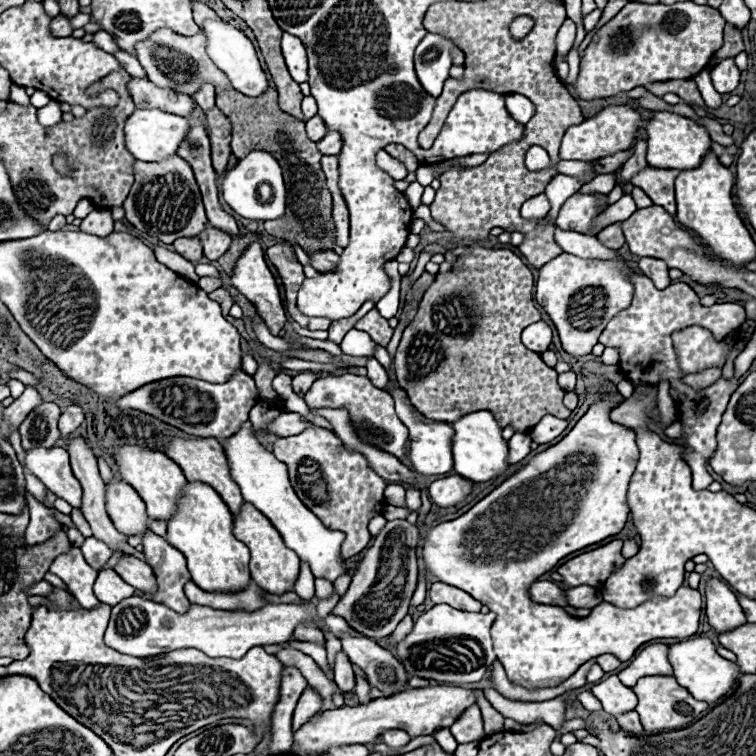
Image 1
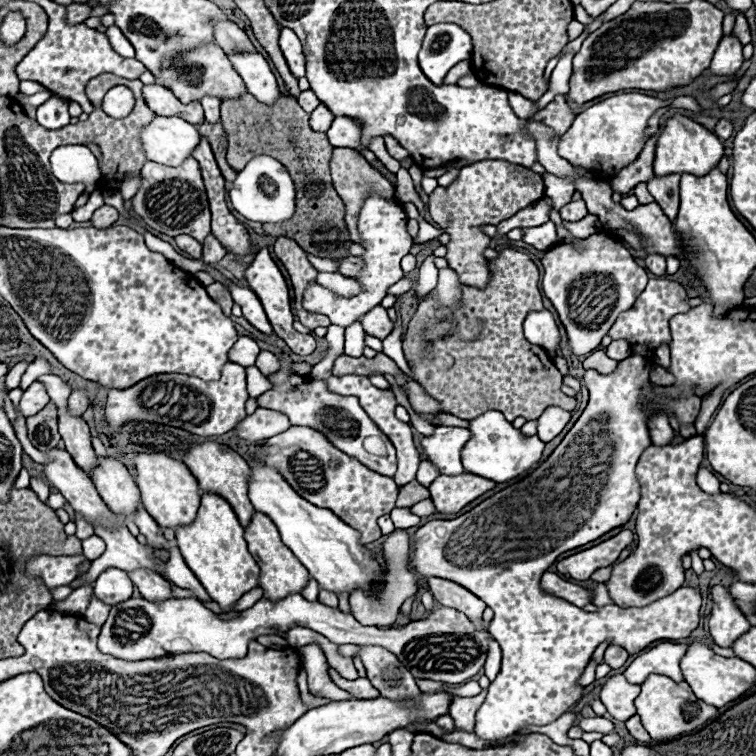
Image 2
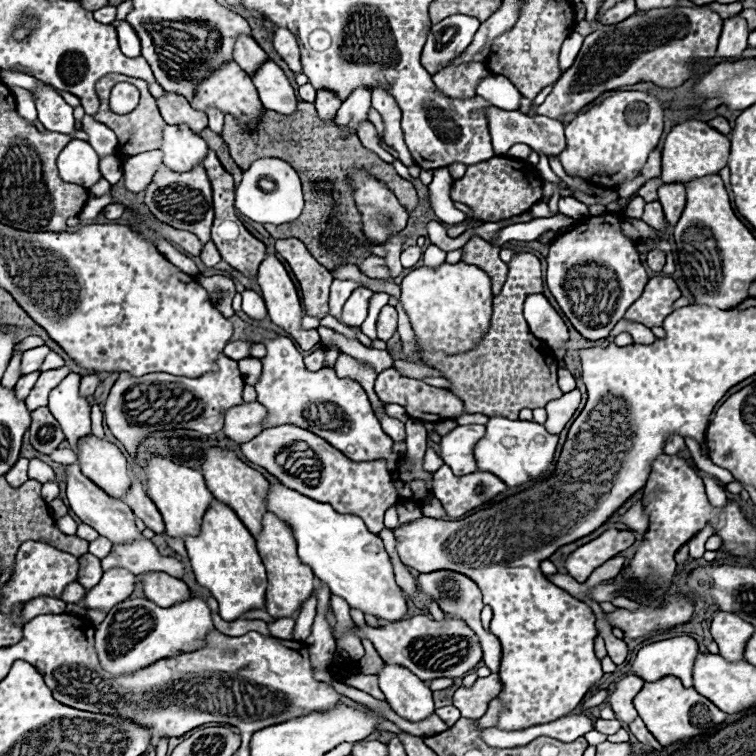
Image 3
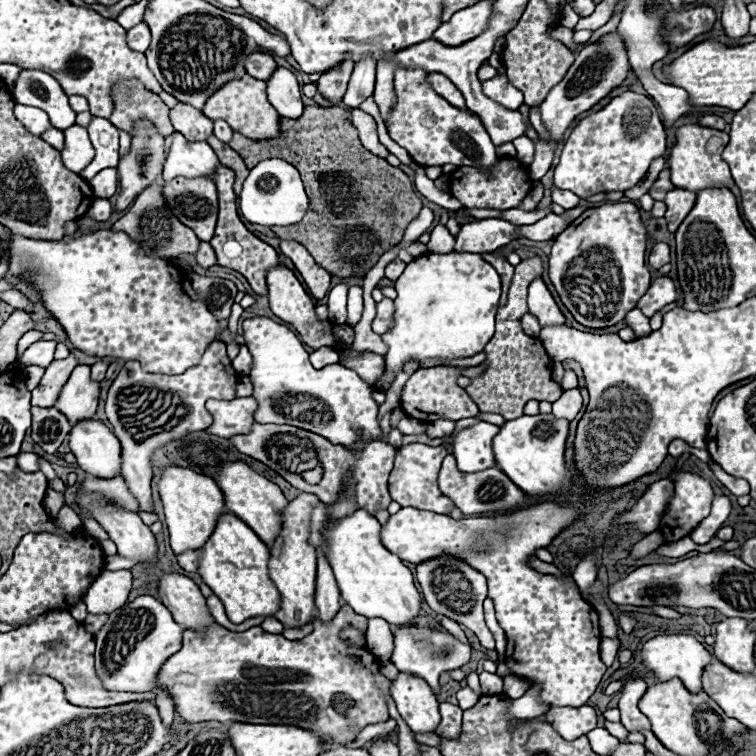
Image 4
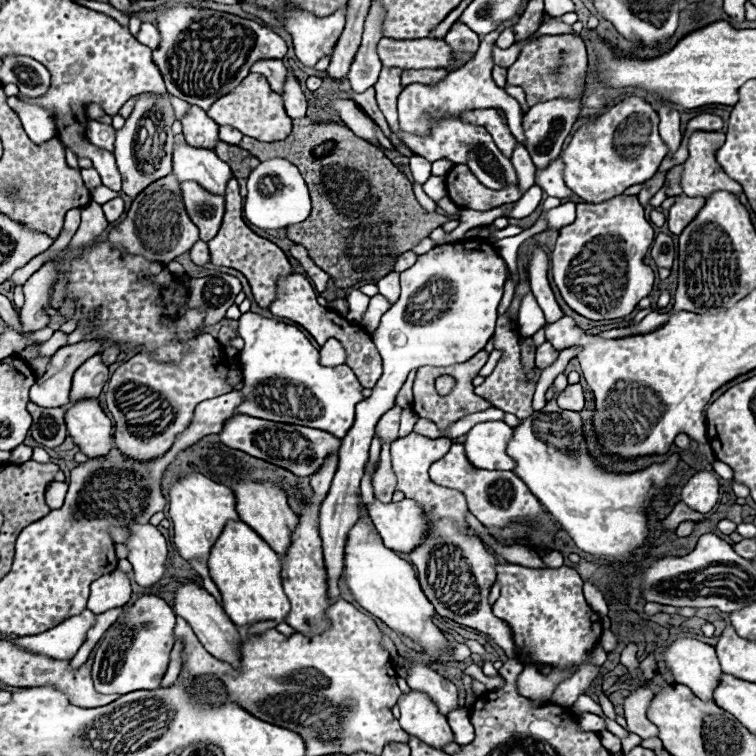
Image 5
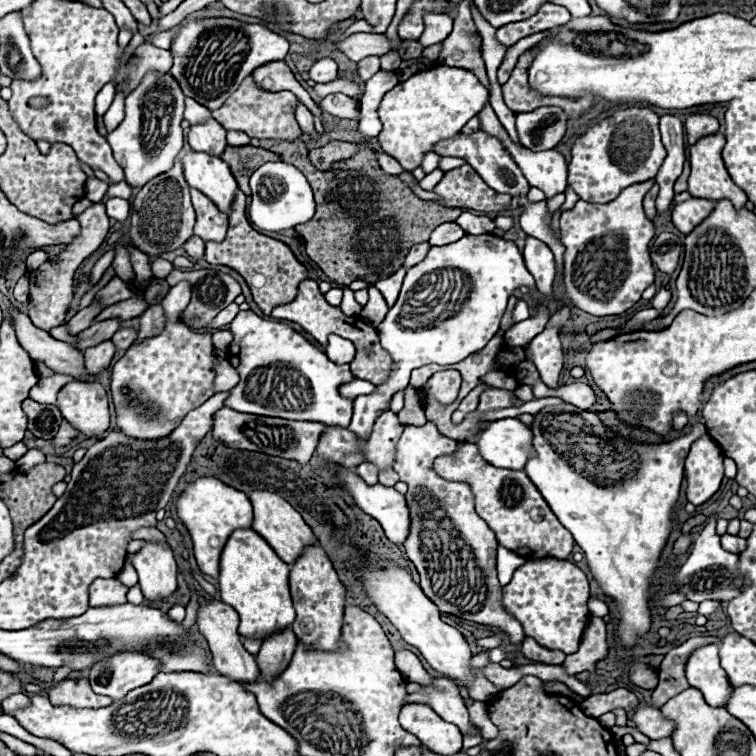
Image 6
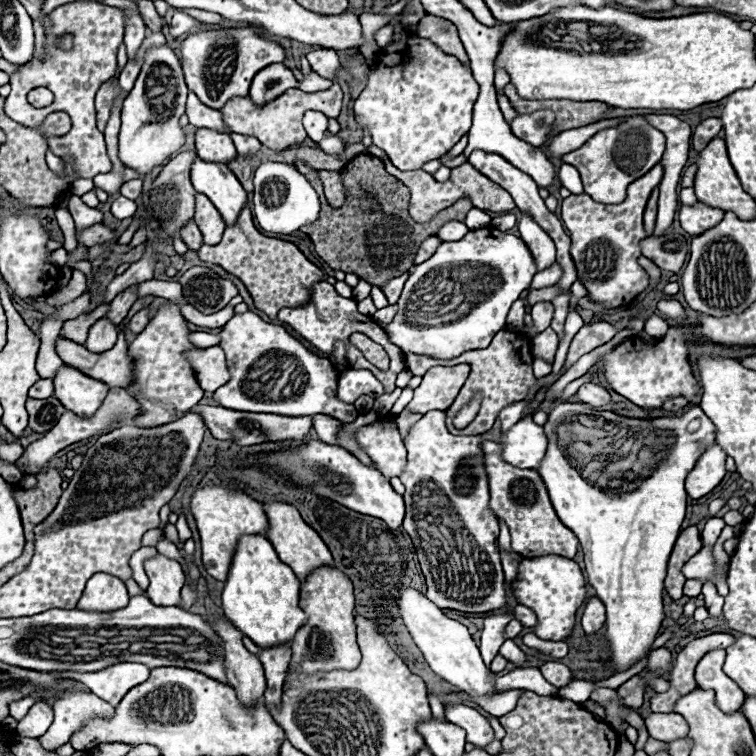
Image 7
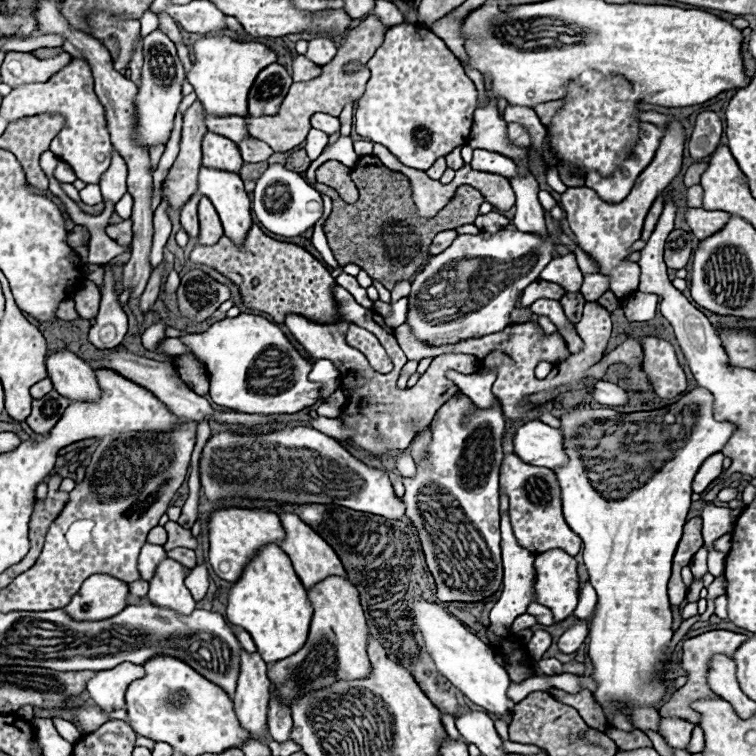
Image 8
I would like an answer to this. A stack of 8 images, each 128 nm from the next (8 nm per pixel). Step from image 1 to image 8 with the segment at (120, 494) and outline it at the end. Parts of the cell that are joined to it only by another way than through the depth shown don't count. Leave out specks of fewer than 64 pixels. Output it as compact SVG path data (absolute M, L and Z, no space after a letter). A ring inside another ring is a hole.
M56 350L46 358L48 378L54 388L70 402L96 402L100 398L100 386L94 378L94 370L70 350Z

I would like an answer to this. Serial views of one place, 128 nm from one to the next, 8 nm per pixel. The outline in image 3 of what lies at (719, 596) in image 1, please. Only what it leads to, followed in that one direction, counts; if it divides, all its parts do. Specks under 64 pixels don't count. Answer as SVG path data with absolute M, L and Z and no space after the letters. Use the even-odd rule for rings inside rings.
M718 610L712 618L710 632L714 642L720 646L720 656L730 662L738 662L738 660L744 660L742 652L744 652L746 640L754 634L754 626L750 626L748 622L742 622L742 618L738 618L736 614Z

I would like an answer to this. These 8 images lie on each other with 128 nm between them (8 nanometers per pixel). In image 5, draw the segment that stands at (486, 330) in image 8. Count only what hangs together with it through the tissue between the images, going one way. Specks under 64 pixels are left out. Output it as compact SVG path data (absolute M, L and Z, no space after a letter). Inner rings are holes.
M470 240L470 242L456 242L456 244L442 244L432 248L430 252L418 256L416 264L400 274L400 298L392 304L392 308L382 316L380 326L374 332L374 344L378 346L382 358L384 358L384 374L378 380L378 384L372 388L372 396L362 400L356 406L356 420L354 426L348 430L346 438L342 440L342 450L338 452L338 468L332 480L332 488L328 496L322 502L320 508L320 526L322 532L322 548L324 548L324 566L326 566L326 578L328 578L328 598L334 602L338 598L338 578L342 574L344 566L344 546L346 536L354 522L360 516L360 478L364 474L364 466L368 462L368 450L374 436L374 426L380 420L380 416L394 406L396 394L402 388L406 376L410 370L420 366L450 366L470 360L474 354L478 354L486 342L494 334L496 326L496 308L502 298L502 288L508 278L508 268L504 260L496 254L494 246L482 240ZM530 291L521 301L517 319L518 331L523 337L531 337L545 324L544 314Z

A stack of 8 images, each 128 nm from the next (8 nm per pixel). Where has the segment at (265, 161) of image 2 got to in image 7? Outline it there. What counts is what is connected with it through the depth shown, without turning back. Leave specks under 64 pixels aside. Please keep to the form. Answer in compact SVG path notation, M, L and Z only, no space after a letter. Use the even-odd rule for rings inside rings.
M264 162L258 166L254 174L252 202L254 202L254 218L258 220L258 226L276 234L296 232L300 226L312 224L320 212L318 194L310 186L310 182L294 166L282 162Z

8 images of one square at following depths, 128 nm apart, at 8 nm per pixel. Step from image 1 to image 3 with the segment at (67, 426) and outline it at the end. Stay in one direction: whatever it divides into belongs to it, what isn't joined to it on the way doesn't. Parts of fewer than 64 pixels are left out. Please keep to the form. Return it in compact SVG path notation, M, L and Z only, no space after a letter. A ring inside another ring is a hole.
M90 374L90 376L84 376L84 378L82 378L82 382L80 382L80 394L82 394L84 398L92 396L98 384L100 384L100 378L98 378L96 374Z

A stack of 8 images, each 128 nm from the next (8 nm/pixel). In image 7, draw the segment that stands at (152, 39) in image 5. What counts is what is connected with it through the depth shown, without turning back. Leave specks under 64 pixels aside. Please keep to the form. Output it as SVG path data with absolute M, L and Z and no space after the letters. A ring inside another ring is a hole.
M174 12L174 20L170 20L170 28L168 28L168 36L170 38L178 38L186 32L194 32L198 28L198 20L182 14L182 12Z

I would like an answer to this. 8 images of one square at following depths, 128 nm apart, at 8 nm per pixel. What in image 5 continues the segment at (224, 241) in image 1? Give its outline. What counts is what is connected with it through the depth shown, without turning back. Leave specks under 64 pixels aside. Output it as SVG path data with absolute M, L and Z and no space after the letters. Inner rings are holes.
M198 240L198 242L194 244L194 248L190 250L190 258L192 258L192 262L194 262L194 264L198 264L198 266L208 264L208 262L210 262L208 246L206 246L202 240Z

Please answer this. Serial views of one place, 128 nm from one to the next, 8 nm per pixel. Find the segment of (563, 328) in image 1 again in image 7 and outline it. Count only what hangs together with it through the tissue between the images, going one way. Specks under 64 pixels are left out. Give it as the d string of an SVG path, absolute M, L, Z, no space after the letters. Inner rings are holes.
M654 166L654 170L650 170L648 174L644 174L642 178L634 180L628 190L626 190L626 200L620 202L620 204L614 204L614 206L606 206L606 204L600 204L600 202L594 202L590 196L586 194L578 194L578 196L568 196L564 198L562 202L562 222L564 222L564 228L570 232L570 238L572 238L572 248L570 248L570 254L572 250L576 250L574 258L576 262L578 260L586 260L586 249L596 250L596 266L594 270L588 270L588 274L582 274L580 280L584 284L584 288L588 290L588 298L592 302L598 302L598 304L604 304L608 310L616 310L616 308L622 308L622 306L628 306L638 294L642 294L646 288L648 288L648 274L646 270L638 264L638 258L642 256L640 252L640 242L642 238L646 238L646 230L644 230L643 224L643 212L644 206L646 206L646 200L650 198L650 192L660 184L662 180L662 166Z

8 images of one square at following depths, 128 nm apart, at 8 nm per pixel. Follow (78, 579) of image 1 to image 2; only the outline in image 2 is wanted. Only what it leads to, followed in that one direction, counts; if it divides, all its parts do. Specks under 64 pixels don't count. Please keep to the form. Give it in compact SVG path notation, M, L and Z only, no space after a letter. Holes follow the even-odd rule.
M36 556L28 560L28 574L40 576L48 588L66 586L80 574L84 556ZM92 595L88 609L83 616L88 622L102 626L106 622L111 608L112 606L104 604Z

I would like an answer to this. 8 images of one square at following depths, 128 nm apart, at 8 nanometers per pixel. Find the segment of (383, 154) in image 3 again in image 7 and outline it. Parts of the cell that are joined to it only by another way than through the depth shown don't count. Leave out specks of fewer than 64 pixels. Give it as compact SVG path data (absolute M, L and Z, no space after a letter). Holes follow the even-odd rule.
M334 82L334 86L330 90L316 92L316 94L306 94L302 90L290 88L284 94L280 94L280 98L276 98L274 102L268 102L266 106L254 106L250 96L232 98L230 102L226 102L226 106L220 112L222 112L224 124L230 128L230 132L254 136L272 150L286 150L286 148L296 146L306 140L306 130L302 128L302 116L306 110L318 110L318 112L328 114L330 118L336 118L342 110L342 98L344 98L344 92L342 92L340 84Z

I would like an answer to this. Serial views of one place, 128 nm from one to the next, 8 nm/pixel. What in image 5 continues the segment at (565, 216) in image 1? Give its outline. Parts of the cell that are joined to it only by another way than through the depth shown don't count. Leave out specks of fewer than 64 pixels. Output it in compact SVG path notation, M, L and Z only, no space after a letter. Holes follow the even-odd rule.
M556 158L544 170L536 170L536 186L540 186L548 196L554 198L570 198L572 192L566 188L562 180L562 160Z

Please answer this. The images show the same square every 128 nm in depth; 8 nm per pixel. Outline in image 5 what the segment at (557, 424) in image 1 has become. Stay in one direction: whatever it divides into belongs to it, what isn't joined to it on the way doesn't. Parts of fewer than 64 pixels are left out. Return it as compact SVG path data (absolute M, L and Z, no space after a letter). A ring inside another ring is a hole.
M570 384L564 392L558 394L556 402L558 402L558 406L562 410L580 412L584 408L584 392L582 392L582 386L580 384Z

